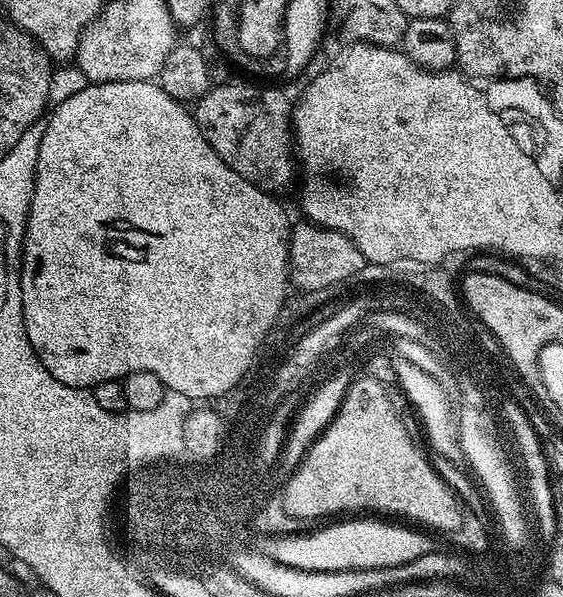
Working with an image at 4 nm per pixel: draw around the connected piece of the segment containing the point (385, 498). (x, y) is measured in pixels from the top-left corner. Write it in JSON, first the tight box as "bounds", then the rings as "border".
{"bounds":[283,374,459,533],"border":[[[370,374],[367,378],[355,381],[345,396],[338,424],[334,424],[329,436],[313,444],[296,471],[284,481],[283,503],[287,510],[311,514],[338,509],[349,513],[375,506],[389,510],[391,514],[414,517],[419,526],[433,528],[429,530],[436,530],[438,533],[442,533],[445,528],[453,528],[453,503],[459,500],[456,492],[442,483],[440,474],[433,469],[430,457],[417,452],[416,442],[409,438],[407,429],[401,428],[401,420],[393,409],[393,400],[384,386],[376,380],[376,375]]]}

